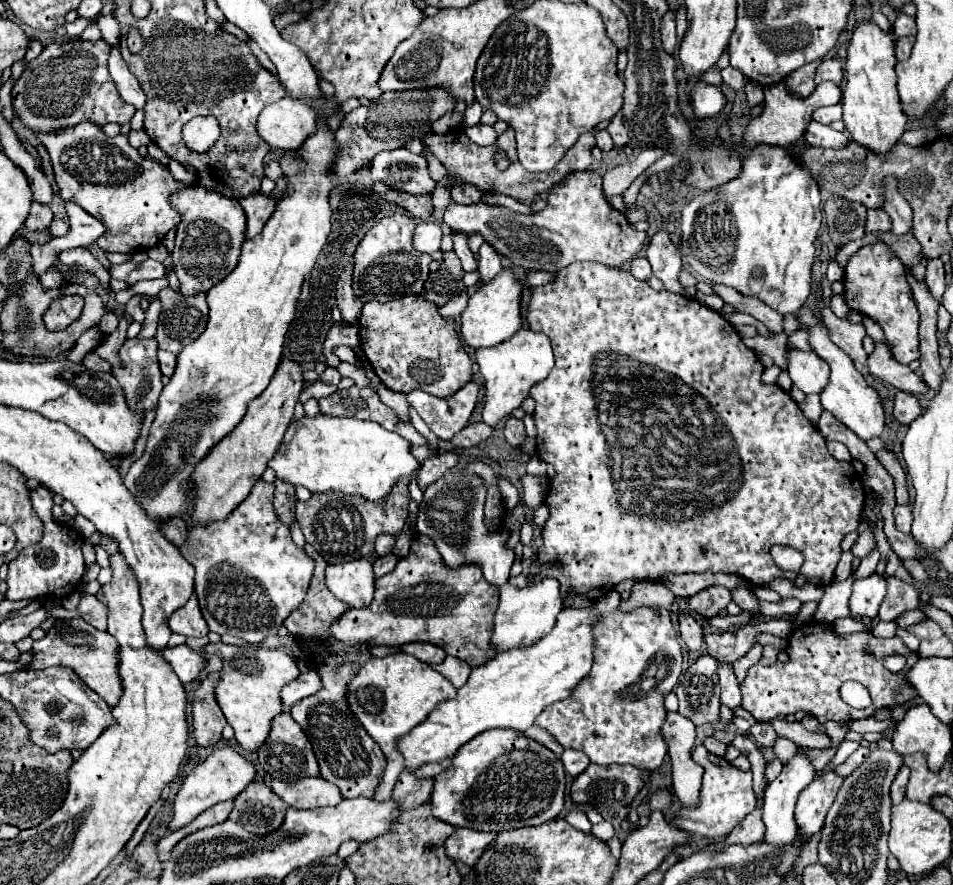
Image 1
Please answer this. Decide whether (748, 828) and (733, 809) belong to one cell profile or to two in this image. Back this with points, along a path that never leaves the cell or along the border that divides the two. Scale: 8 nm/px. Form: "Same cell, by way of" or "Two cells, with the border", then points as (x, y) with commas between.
Two cells, with the border (711, 843), (722, 843), (726, 836), (729, 836), (730, 832), (733, 832), (734, 828), (754, 810), (755, 805), (759, 801)

